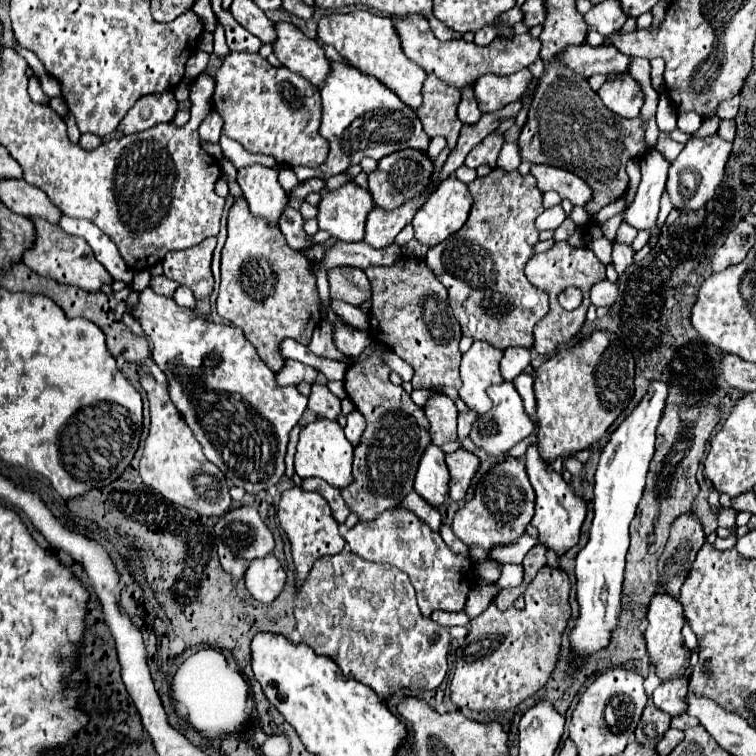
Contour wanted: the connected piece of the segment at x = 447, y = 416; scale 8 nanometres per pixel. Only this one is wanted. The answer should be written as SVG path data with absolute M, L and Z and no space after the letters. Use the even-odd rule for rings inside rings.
M433 394L425 404L425 416L431 424L431 440L437 446L457 440L457 408L445 394Z

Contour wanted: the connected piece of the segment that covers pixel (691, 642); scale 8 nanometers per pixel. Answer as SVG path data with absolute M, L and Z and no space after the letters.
M685 622L682 631L681 631L683 640L685 642L685 645L690 649L690 651L693 652L698 652L699 646L698 646L698 640L695 635L695 633L691 630L689 627L689 624Z

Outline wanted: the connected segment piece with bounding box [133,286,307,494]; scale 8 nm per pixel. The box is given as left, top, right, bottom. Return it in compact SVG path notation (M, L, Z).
M151 286L141 292L141 302L133 308L133 316L141 322L145 334L153 342L155 350L151 358L167 374L171 402L191 428L193 436L203 446L203 454L207 456L207 460L217 464L229 482L245 488L249 494L257 494L275 486L285 474L283 458L289 442L289 432L307 408L307 398L301 396L295 386L277 386L275 372L265 366L255 346L243 336L237 326L205 320L191 308L177 306L173 298L155 294Z

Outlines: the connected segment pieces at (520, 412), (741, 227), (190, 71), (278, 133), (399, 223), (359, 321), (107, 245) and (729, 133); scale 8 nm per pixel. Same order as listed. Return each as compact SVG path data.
M503 382L499 386L491 386L487 390L487 396L491 398L493 402L493 408L487 412L487 414L481 414L477 416L477 420L473 422L471 426L471 434L469 438L473 440L473 444L481 450L485 450L489 456L493 458L505 458L507 452L517 444L521 442L523 438L527 438L529 434L535 432L535 424L529 420L527 412L523 410L523 402L513 386L513 382Z
M739 222L737 228L727 236L725 244L715 252L713 272L721 272L735 262L743 262L745 254L753 246L753 234L755 234L755 228L751 224Z
M197 50L193 53L185 66L185 74L184 81L191 82L193 81L199 74L205 71L210 55L202 50Z
M247 52L227 54L215 80L217 80L217 86L213 94L213 106L225 122L223 134L227 138L237 140L247 152L273 156L277 164L319 168L327 160L329 142L325 142L325 138L319 134L321 98L319 98L319 90L315 84L307 82L301 74L295 74L285 66L275 68L259 54L247 54Z
M423 196L413 198L413 202L407 202L405 206L391 212L381 208L371 210L365 226L365 242L369 242L369 246L373 248L387 248L389 244L393 244L403 226L413 220L419 206L423 206Z
M333 302L333 310L349 324L349 326L355 326L357 330L369 330L369 318L367 314L361 310L361 308L355 308L355 306L349 306L345 302Z
M63 216L59 222L61 228L65 228L73 236L81 236L87 240L87 244L93 248L97 260L107 266L107 272L113 276L113 280L123 280L129 284L133 280L133 270L123 262L117 246L91 222L87 220L73 220L69 216Z
M723 120L717 134L719 134L723 140L733 142L733 138L735 138L735 120Z

